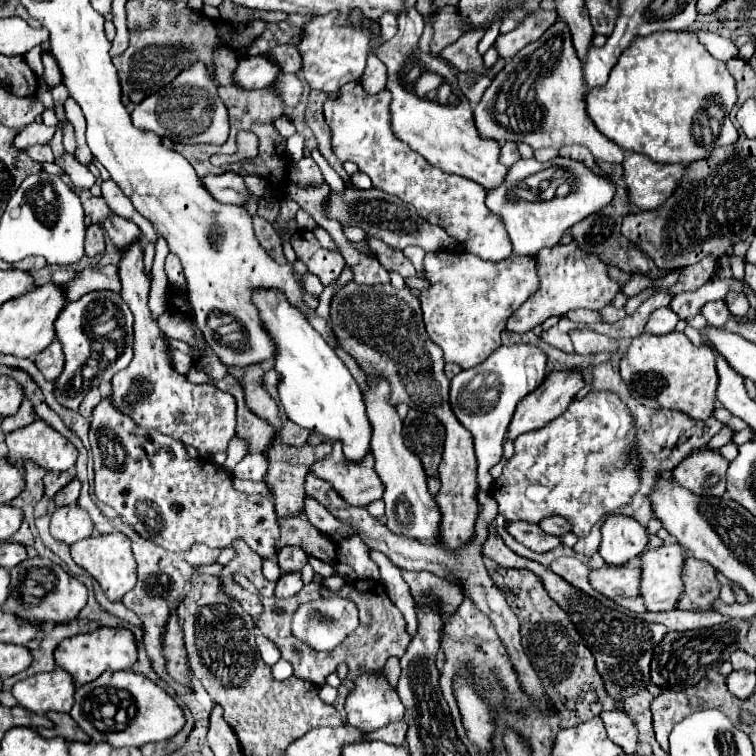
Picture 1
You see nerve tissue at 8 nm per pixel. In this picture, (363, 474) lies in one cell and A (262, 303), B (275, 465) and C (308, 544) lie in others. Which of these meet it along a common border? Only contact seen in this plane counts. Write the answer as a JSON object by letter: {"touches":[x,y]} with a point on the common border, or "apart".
{"A":{"touches":[344,452]},"B":{"touches":[322,458]},"C":"apart"}

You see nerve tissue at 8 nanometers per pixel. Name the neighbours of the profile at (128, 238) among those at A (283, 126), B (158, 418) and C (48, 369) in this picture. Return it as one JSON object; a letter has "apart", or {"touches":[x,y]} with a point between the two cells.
{"A":"apart","B":{"touches":[131,245]},"C":"apart"}

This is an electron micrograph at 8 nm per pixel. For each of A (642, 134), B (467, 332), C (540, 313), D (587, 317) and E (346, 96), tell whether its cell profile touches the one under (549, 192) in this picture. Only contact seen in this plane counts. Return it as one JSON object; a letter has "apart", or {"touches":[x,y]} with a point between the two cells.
{"A":"apart","B":{"touches":[523,255]},"C":{"touches":[545,247]},"D":"apart","E":{"touches":[501,220]}}

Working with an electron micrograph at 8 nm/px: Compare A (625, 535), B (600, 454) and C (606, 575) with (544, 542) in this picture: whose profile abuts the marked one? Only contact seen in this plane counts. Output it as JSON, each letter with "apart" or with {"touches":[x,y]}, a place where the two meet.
{"A":"apart","B":{"touches":[522,521]},"C":"apart"}

